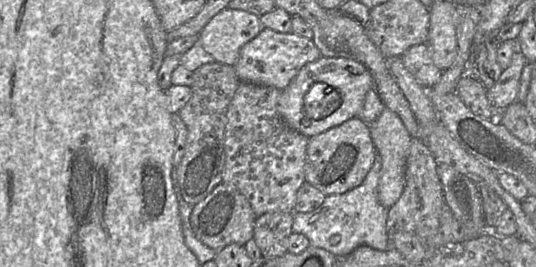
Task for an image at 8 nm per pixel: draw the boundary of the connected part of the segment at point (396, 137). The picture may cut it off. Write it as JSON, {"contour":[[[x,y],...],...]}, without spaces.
{"contour":[[[384,109],[376,121],[369,125],[369,129],[376,153],[381,158],[377,197],[384,207],[390,209],[398,201],[406,186],[406,163],[412,137],[398,115],[388,109]]]}

